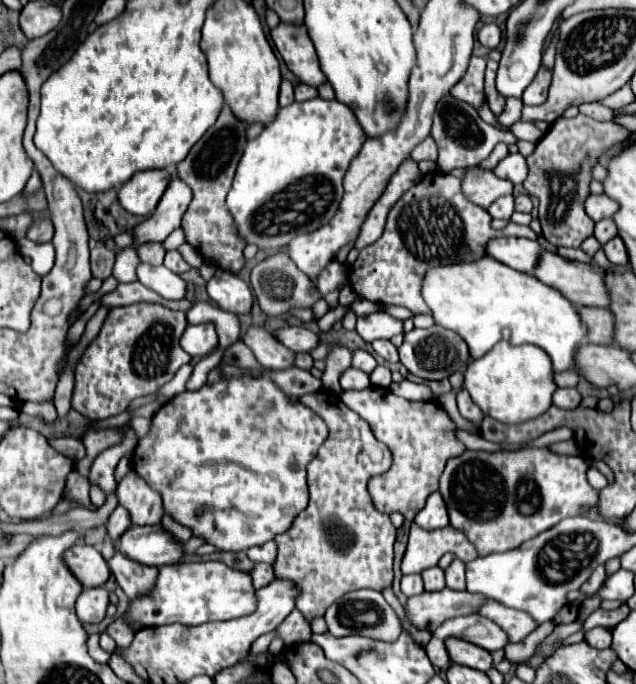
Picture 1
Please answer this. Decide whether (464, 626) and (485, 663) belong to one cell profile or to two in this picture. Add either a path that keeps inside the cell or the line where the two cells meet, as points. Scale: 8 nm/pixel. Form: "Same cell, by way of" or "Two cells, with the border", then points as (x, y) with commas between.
Two cells, with the border (444, 641), (450, 639), (450, 637), (456, 637), (456, 639), (463, 639), (468, 643), (476, 644), (491, 653)

